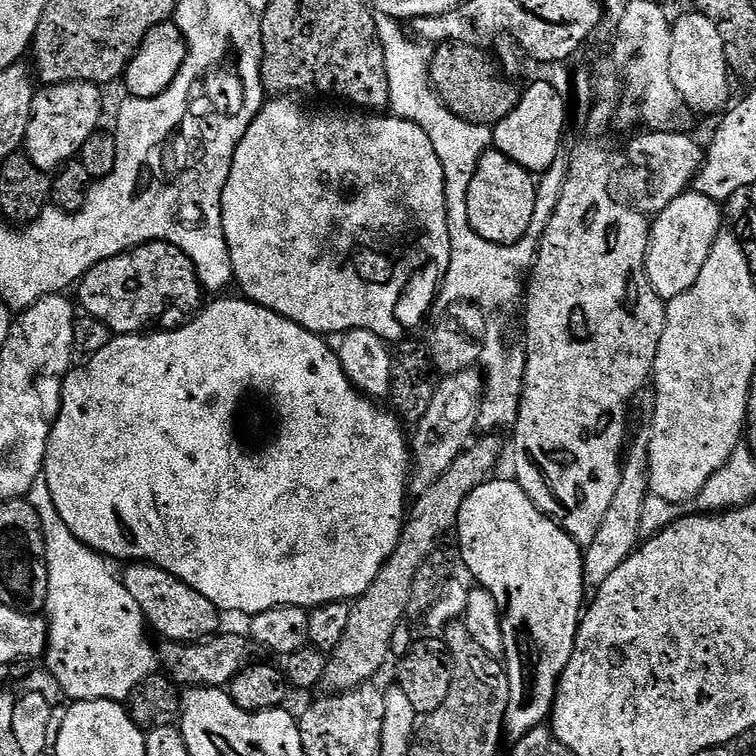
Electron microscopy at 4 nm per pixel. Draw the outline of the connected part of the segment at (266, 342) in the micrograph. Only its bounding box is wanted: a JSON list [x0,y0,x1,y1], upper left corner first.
[42,298,410,618]

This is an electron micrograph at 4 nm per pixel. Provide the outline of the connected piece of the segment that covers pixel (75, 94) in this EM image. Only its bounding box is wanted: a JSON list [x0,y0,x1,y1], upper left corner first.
[22,82,104,173]

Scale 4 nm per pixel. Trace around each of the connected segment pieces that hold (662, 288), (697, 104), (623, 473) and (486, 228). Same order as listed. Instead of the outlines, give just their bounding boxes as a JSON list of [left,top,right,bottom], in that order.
[[646,190,724,302],[670,10,733,114],[583,438,650,590],[467,148,538,247]]

